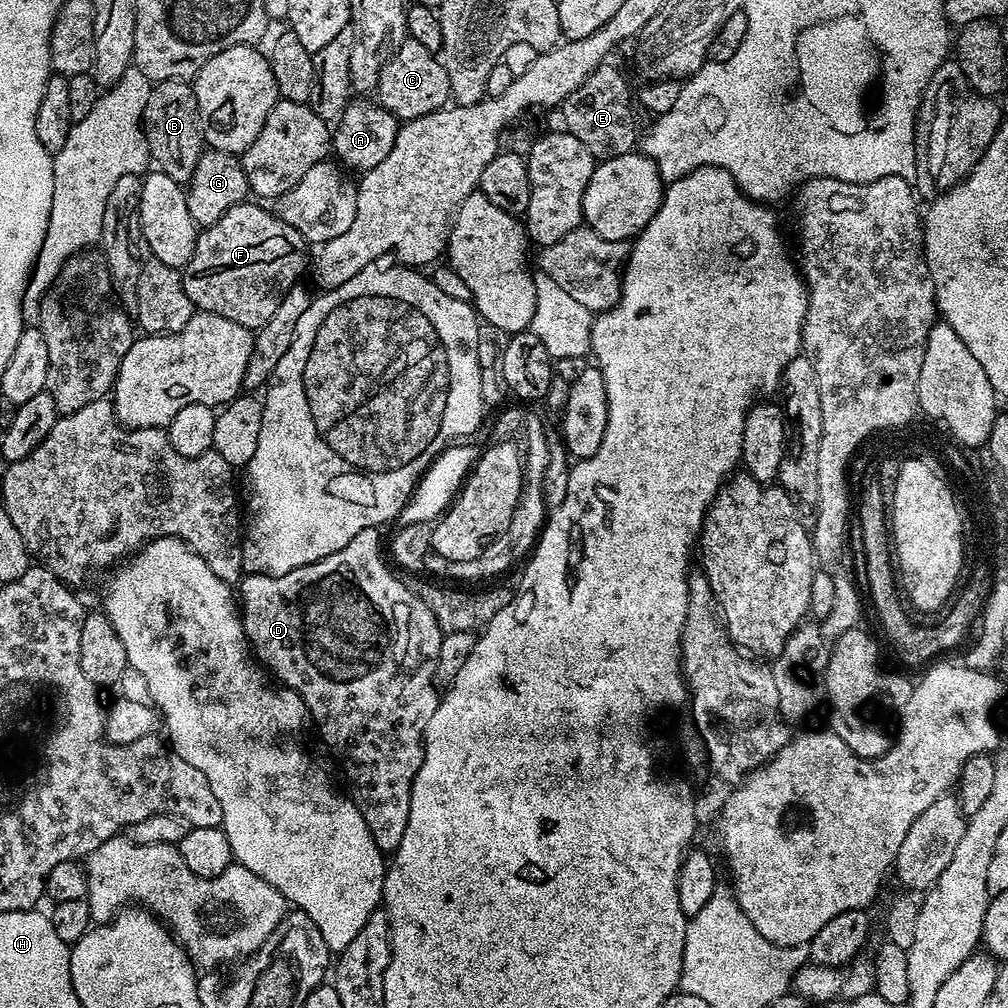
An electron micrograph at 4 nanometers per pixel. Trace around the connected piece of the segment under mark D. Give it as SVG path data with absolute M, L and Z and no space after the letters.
M380 528L362 530L362 534L354 534L352 541L342 550L338 550L318 562L302 566L298 570L290 570L290 574L282 574L281 576L245 575L238 584L238 604L242 609L244 635L251 651L252 648L256 651L254 653L255 659L283 687L292 688L300 695L302 702L308 708L311 723L313 720L320 727L321 738L328 743L329 750L340 759L344 766L344 776L348 779L347 795L362 814L362 818L366 818L366 826L370 826L370 834L377 846L380 847L381 852L391 854L402 842L402 834L406 834L406 822L410 818L410 790L424 757L422 733L424 727L430 722L430 718L434 718L434 710L440 705L436 684L438 685L440 654L445 647L446 636L440 631L438 622L426 606L426 602L418 599L411 587L407 583L403 584L384 565L384 560L380 557L380 534L382 534Z

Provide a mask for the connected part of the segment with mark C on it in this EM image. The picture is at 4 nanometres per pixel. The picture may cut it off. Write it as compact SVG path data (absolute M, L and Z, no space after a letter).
M411 38L404 39L397 46L396 53L388 59L386 66L382 66L376 92L379 105L392 112L400 122L437 112L449 103L452 94L450 78L439 55L426 50L422 42Z

